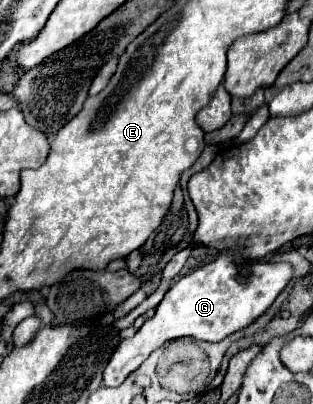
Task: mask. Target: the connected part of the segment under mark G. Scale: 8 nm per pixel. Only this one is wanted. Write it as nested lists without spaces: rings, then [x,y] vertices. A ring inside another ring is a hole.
[[[232,254],[220,256],[214,262],[196,268],[194,272],[182,276],[172,284],[162,302],[156,308],[156,314],[144,322],[144,326],[126,340],[120,340],[108,366],[104,368],[104,386],[120,386],[128,374],[132,374],[156,348],[164,346],[170,340],[182,336],[206,342],[220,342],[226,336],[244,330],[260,314],[264,314],[276,296],[292,278],[290,264],[270,264],[270,262],[234,262]]]

